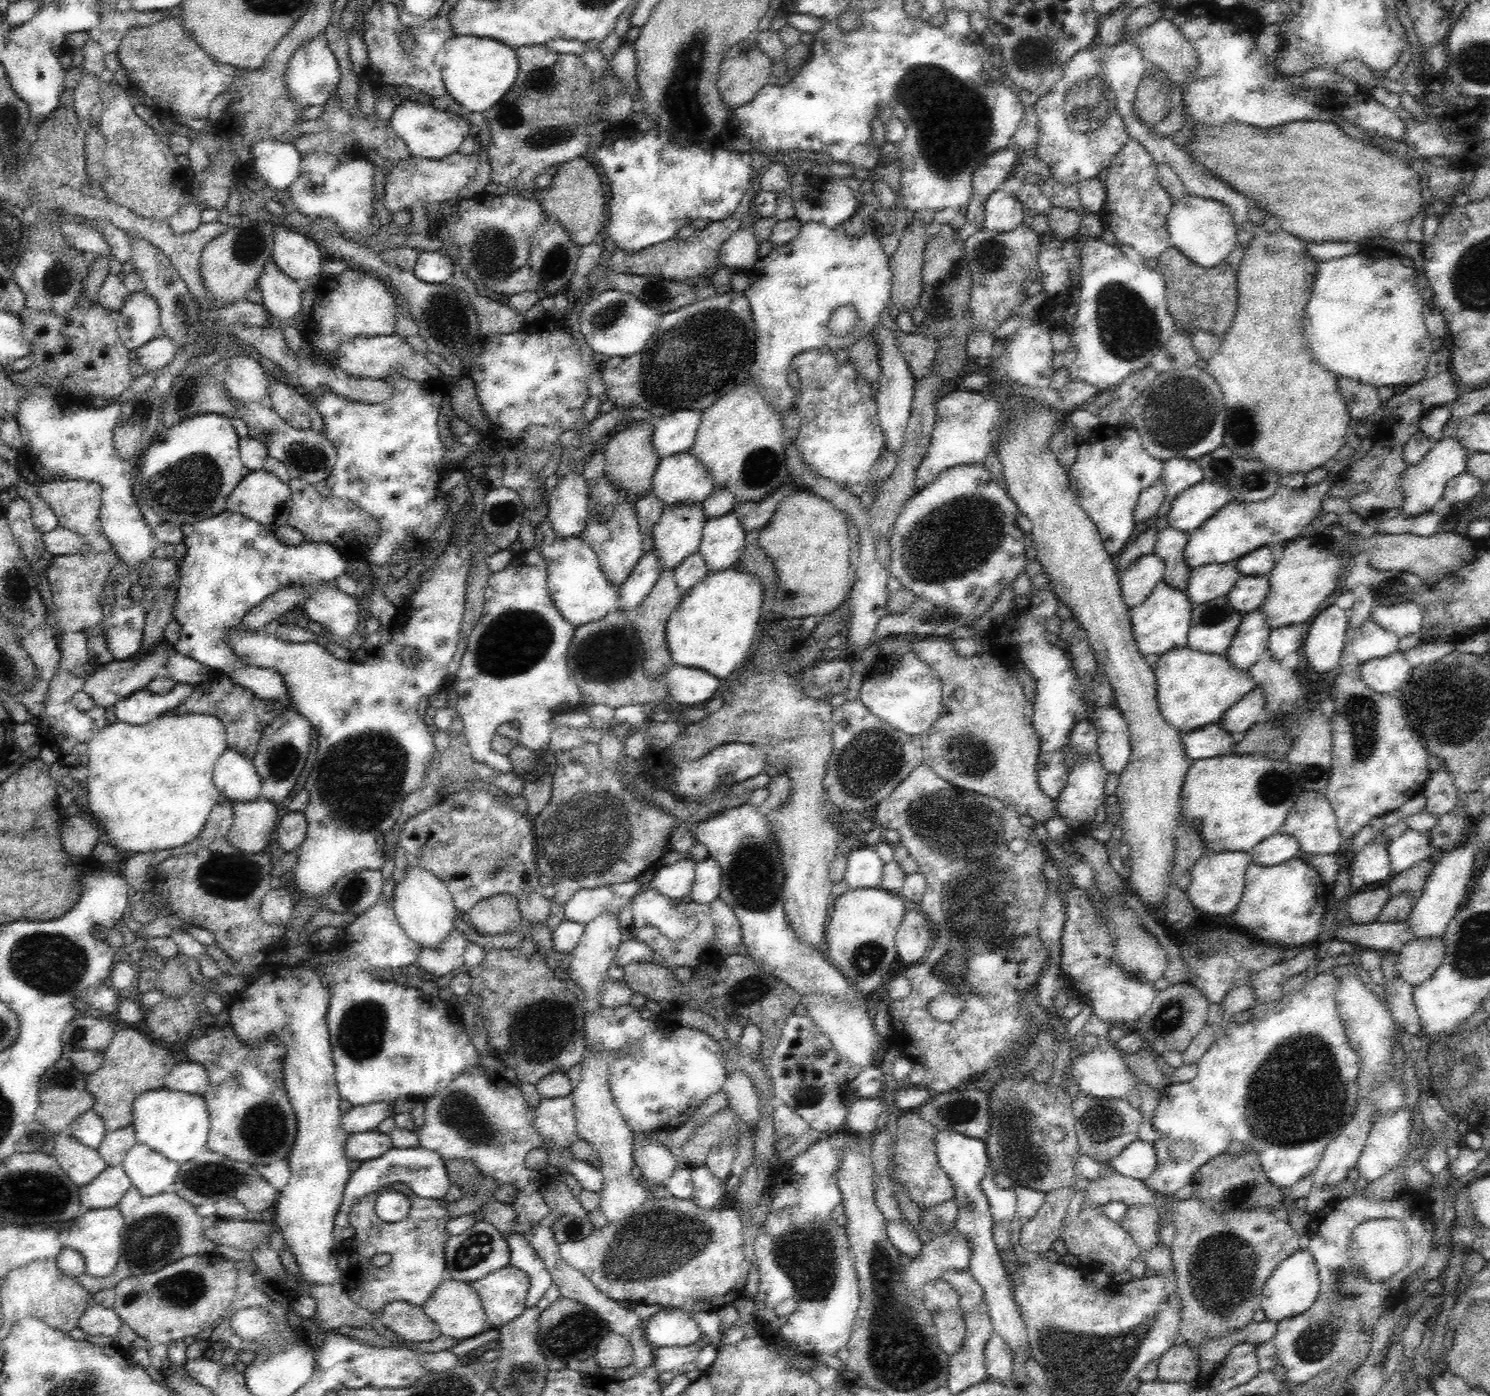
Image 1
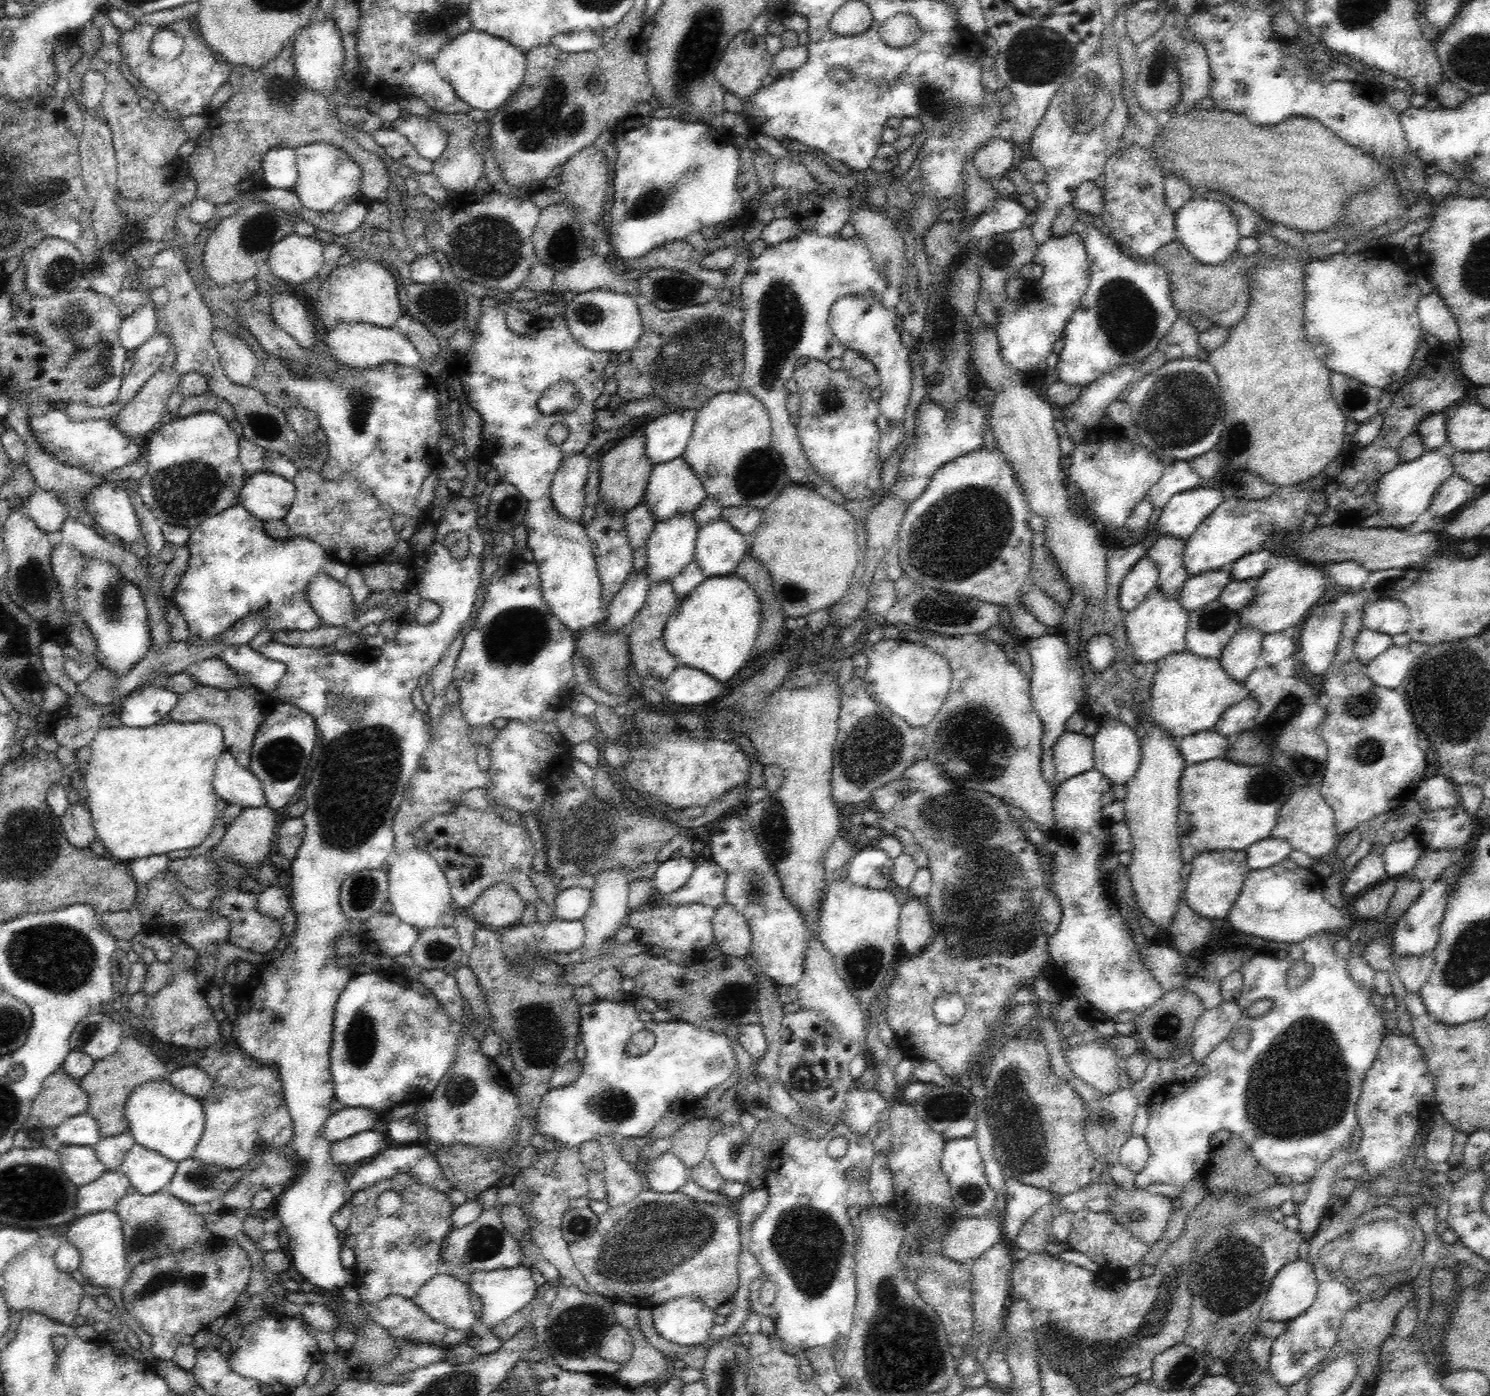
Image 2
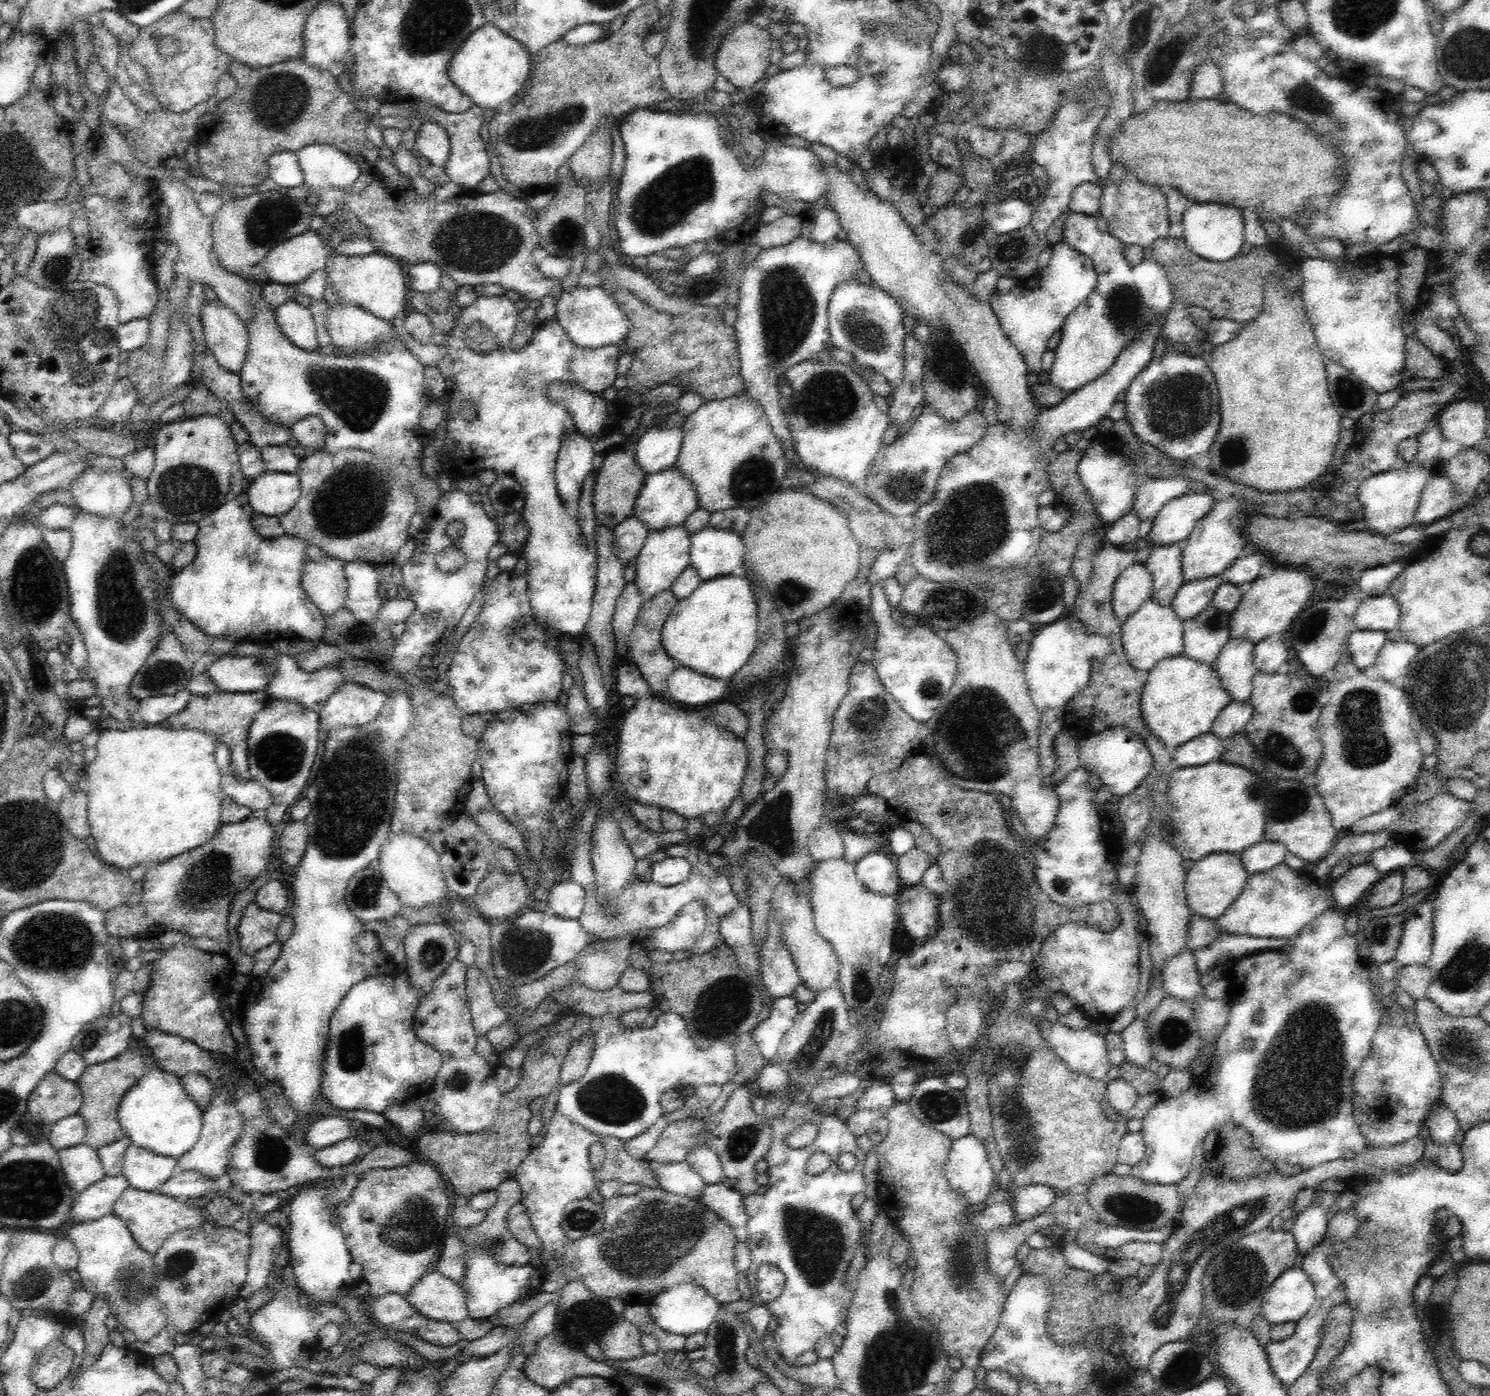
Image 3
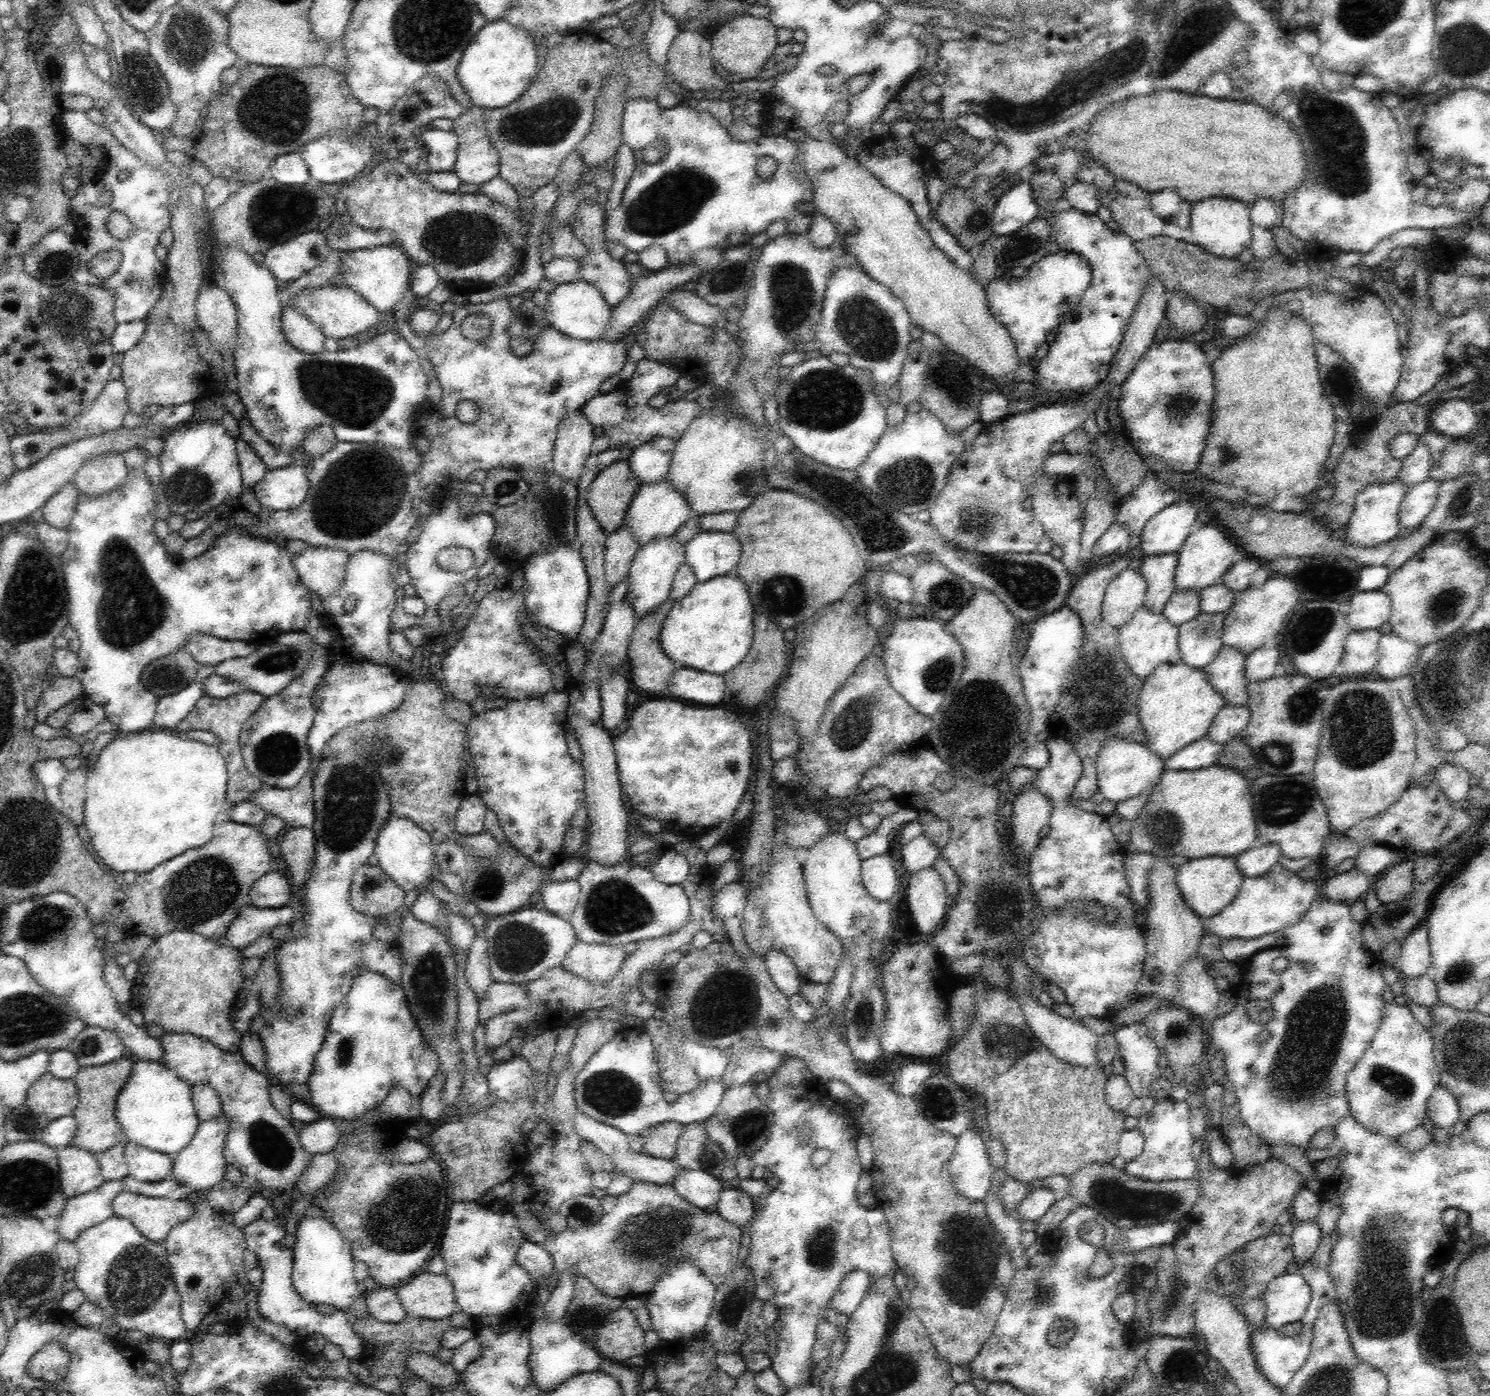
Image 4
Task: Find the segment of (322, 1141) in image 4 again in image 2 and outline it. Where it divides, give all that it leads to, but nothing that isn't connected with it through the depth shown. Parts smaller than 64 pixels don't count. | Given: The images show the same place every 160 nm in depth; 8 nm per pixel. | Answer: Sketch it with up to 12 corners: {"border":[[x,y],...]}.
{"border":[[343,1107],[328,1116],[322,1135],[338,1142],[382,1120],[372,1109]]}

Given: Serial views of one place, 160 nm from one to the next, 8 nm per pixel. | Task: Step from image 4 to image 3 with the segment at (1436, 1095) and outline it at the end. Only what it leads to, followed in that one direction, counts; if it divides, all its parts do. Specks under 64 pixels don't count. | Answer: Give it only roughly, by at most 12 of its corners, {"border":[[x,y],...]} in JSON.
{"border":[[1438,1098],[1425,1120],[1428,1138],[1450,1145],[1458,1119]]}

